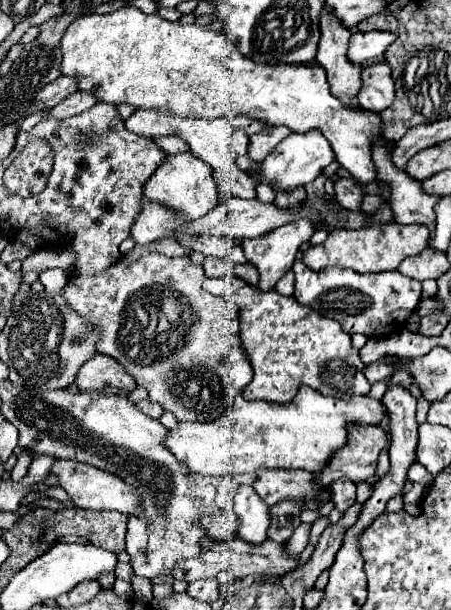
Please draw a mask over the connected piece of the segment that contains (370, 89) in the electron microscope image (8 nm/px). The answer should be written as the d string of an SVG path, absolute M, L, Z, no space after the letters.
M379 63L379 65L363 69L361 79L363 79L363 87L359 91L361 107L373 113L385 111L395 99L395 87L393 87L389 65Z

